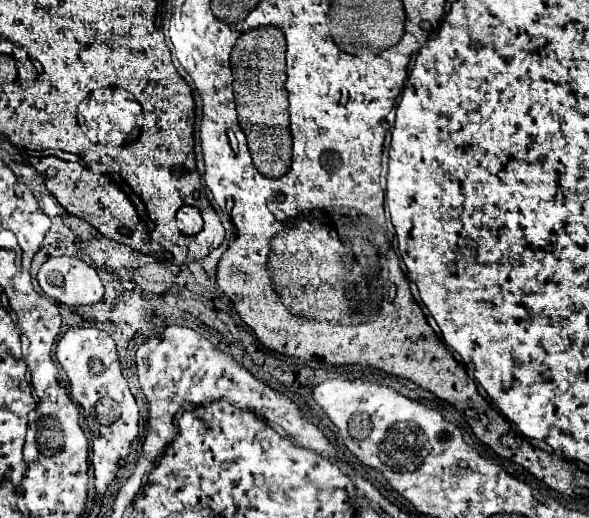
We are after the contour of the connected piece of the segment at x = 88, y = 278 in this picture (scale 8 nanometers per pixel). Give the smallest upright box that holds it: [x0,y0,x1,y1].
[38,257,104,305]

